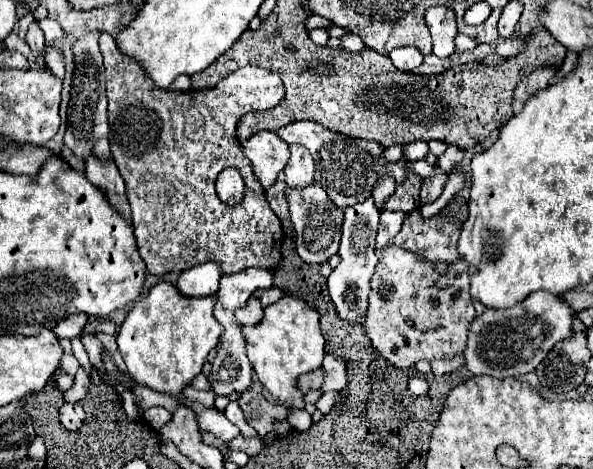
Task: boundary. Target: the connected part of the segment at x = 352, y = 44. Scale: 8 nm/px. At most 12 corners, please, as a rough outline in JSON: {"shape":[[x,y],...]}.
{"shape":[[357,34],[343,36],[343,48],[359,54],[367,48]]}

